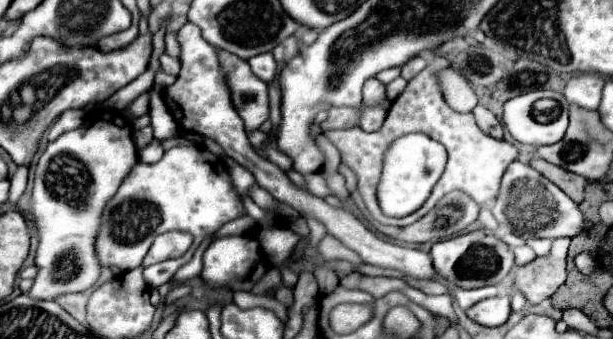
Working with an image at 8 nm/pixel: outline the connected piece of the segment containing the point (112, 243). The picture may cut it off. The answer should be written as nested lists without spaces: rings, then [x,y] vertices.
[[[173,147],[165,151],[159,163],[137,163],[103,211],[95,253],[103,267],[117,267],[123,273],[143,263],[143,257],[159,233],[185,231],[193,235],[193,245],[183,257],[167,259],[143,269],[145,281],[151,287],[167,283],[175,271],[193,257],[203,237],[214,234],[225,223],[246,213],[240,195],[229,183],[221,157],[215,157],[203,147]]]

